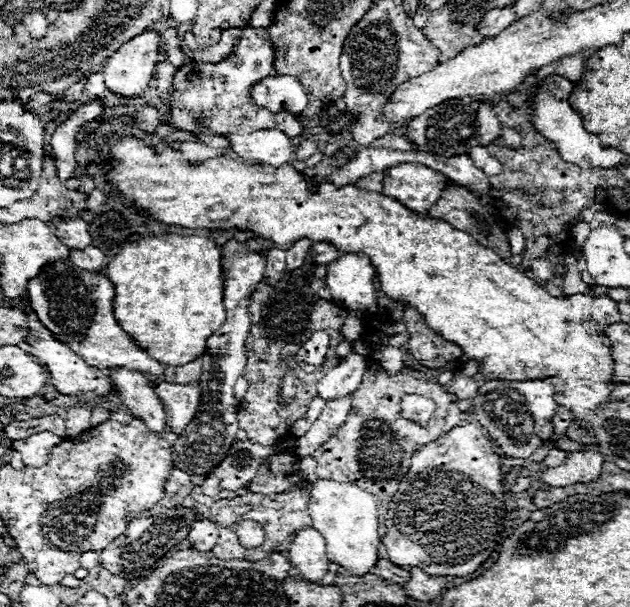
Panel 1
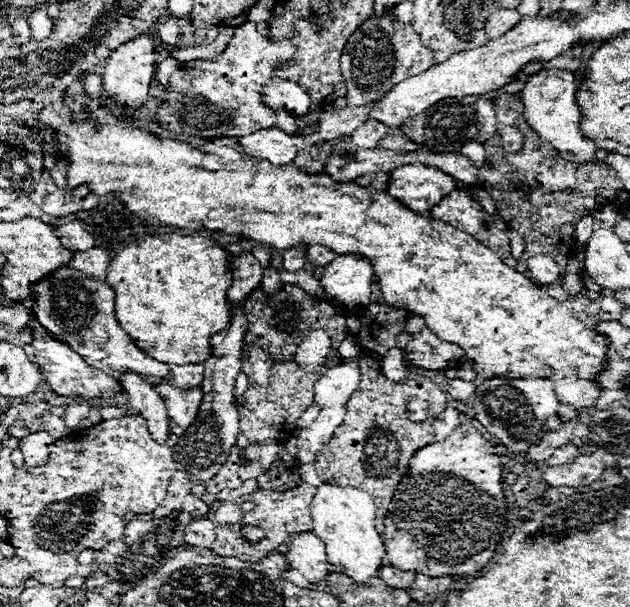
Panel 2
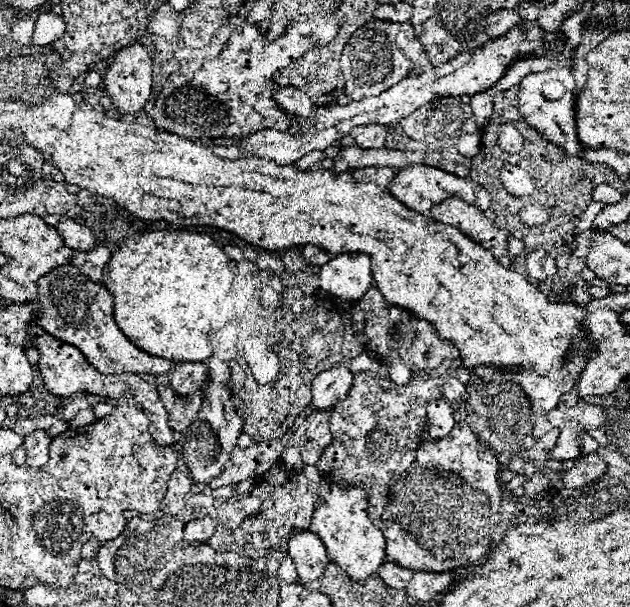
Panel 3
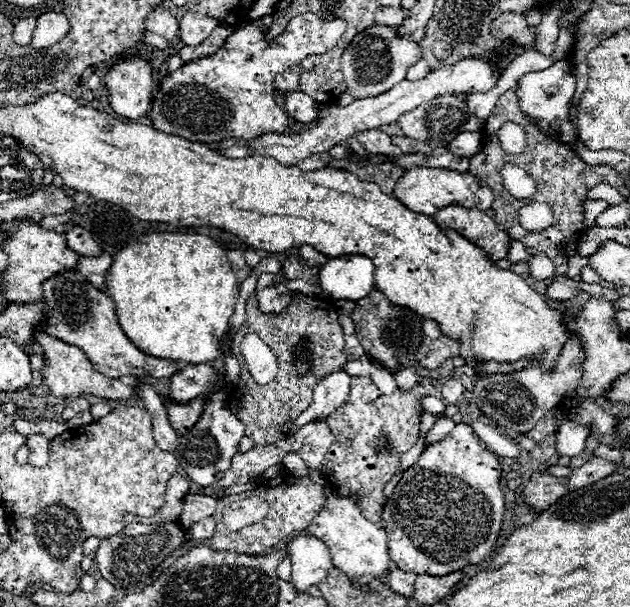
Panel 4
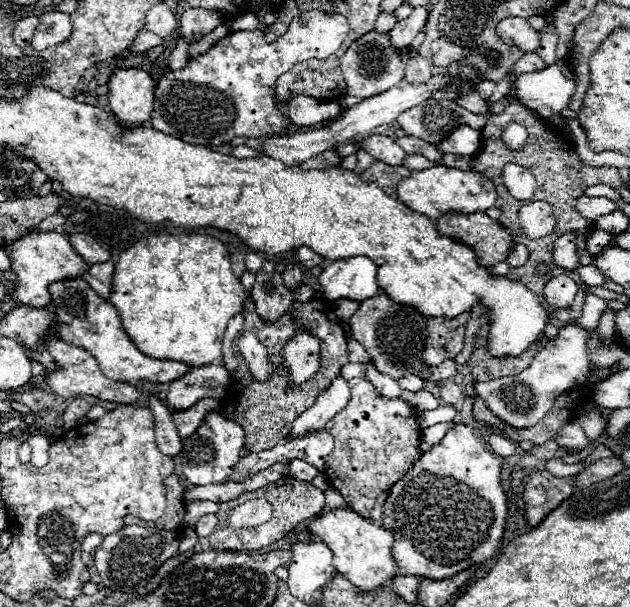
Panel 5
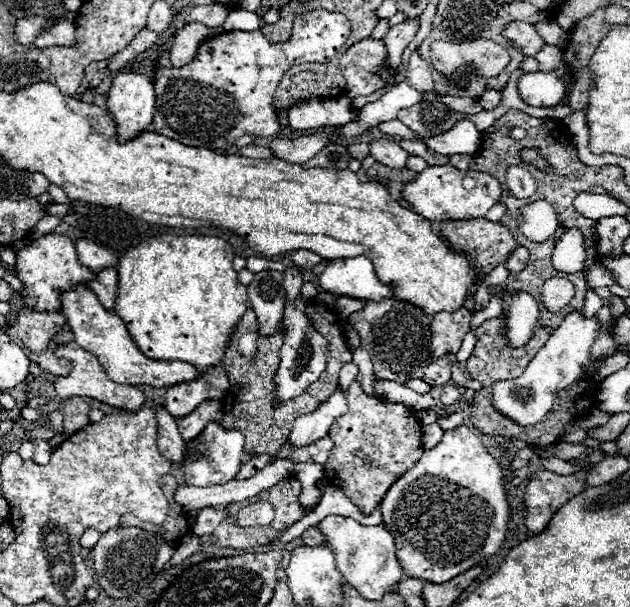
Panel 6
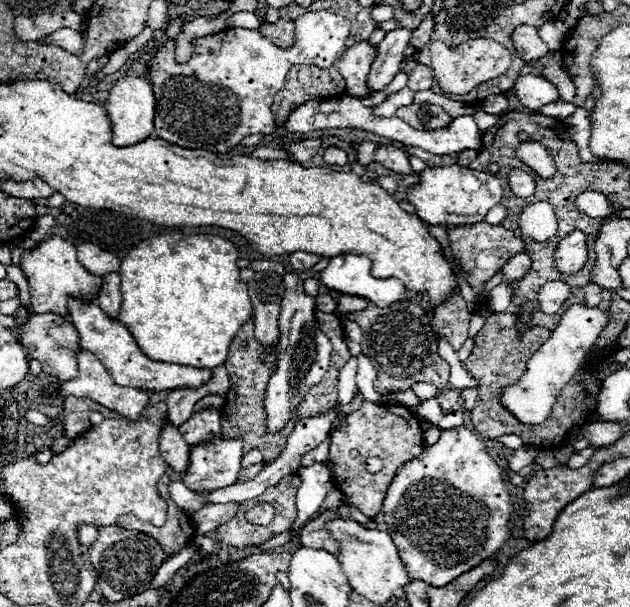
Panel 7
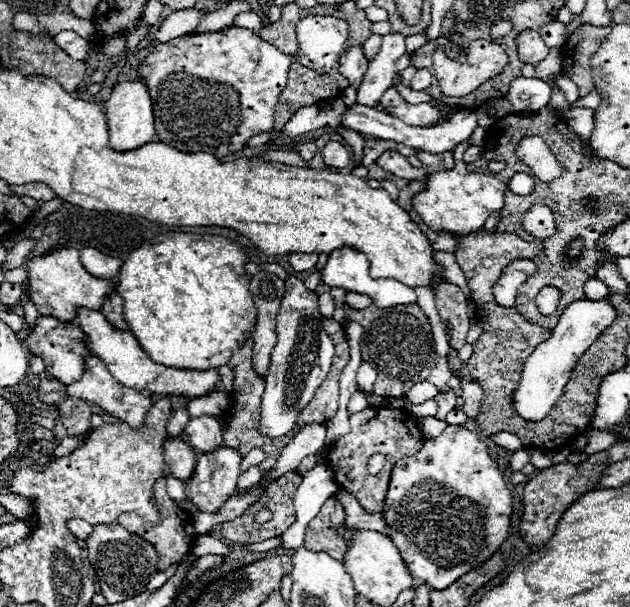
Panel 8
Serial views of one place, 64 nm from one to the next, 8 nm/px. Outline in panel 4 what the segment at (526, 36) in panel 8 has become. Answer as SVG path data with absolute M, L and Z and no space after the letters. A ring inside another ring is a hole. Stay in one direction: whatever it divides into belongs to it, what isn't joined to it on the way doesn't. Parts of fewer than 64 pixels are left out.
M504 12L502 16L498 16L498 20L494 20L492 24L492 32L496 38L508 42L512 40L522 48L530 48L534 44L534 28L528 26L524 16L516 12Z

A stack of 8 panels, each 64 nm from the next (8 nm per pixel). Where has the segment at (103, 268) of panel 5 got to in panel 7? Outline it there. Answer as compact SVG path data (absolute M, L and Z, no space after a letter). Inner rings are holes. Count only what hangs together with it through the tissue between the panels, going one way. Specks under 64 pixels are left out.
M110 272L110 274L102 276L102 288L98 290L98 298L96 300L98 300L100 308L108 316L118 318L118 314L120 314L120 302L122 302L118 272Z

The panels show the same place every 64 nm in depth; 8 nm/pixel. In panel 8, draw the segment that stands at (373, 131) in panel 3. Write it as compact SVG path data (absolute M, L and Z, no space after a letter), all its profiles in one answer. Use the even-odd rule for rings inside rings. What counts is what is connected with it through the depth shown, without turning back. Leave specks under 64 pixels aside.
M386 150L380 154L380 158L376 160L376 164L380 164L386 172L392 172L400 178L406 180L424 180L426 178L426 168L414 168L408 164L406 156L402 156L396 150Z

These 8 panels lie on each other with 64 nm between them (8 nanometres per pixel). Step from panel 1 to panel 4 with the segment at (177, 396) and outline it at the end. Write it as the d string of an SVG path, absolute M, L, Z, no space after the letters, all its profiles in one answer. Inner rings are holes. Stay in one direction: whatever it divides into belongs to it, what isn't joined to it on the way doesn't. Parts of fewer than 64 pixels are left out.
M196 398L188 404L176 404L172 400L166 400L166 408L168 408L168 418L170 418L172 428L180 436L184 436L194 426L194 422L198 422L204 408L204 400Z

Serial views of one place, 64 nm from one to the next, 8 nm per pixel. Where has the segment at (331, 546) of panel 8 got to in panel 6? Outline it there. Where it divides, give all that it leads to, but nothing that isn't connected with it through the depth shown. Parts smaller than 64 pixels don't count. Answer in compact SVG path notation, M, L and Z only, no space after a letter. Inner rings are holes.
M312 526L312 528L308 528L304 534L302 534L302 540L304 540L304 544L306 546L320 546L320 544L324 544L324 546L328 546L328 542L326 542L326 538L316 530L316 526Z

